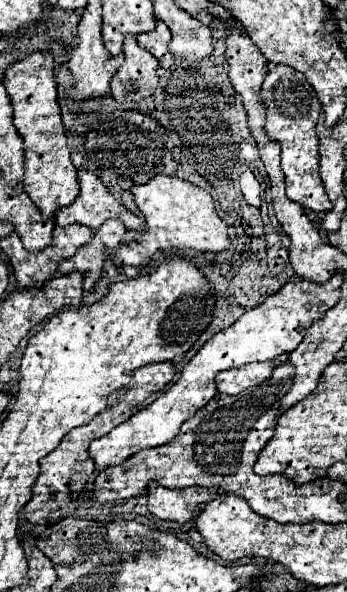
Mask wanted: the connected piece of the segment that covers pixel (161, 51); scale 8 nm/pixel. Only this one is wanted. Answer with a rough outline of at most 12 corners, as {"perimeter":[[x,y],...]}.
{"perimeter":[[158,20],[152,32],[138,36],[138,44],[162,58],[170,46],[168,26]]}

